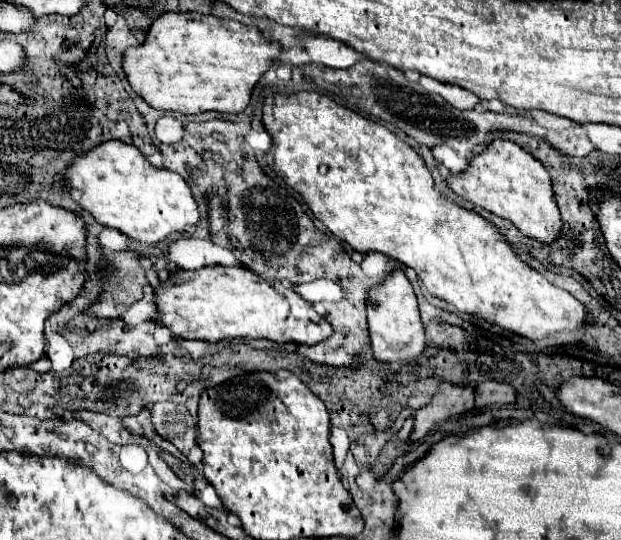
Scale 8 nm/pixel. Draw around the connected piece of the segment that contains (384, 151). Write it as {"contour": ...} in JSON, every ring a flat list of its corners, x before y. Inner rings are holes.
{"contour":[[315,92,267,96,263,106,263,124,273,138,269,154,273,156,275,150,275,172,297,190,313,214,353,250,361,254,381,252,391,256,393,260,413,268,433,296,453,304,459,312,485,318,487,322,529,340,541,340,547,334,563,330,585,330,591,324,587,306,525,264,491,222,477,212,445,200,441,192,435,190,425,160,383,124,367,120]]}

